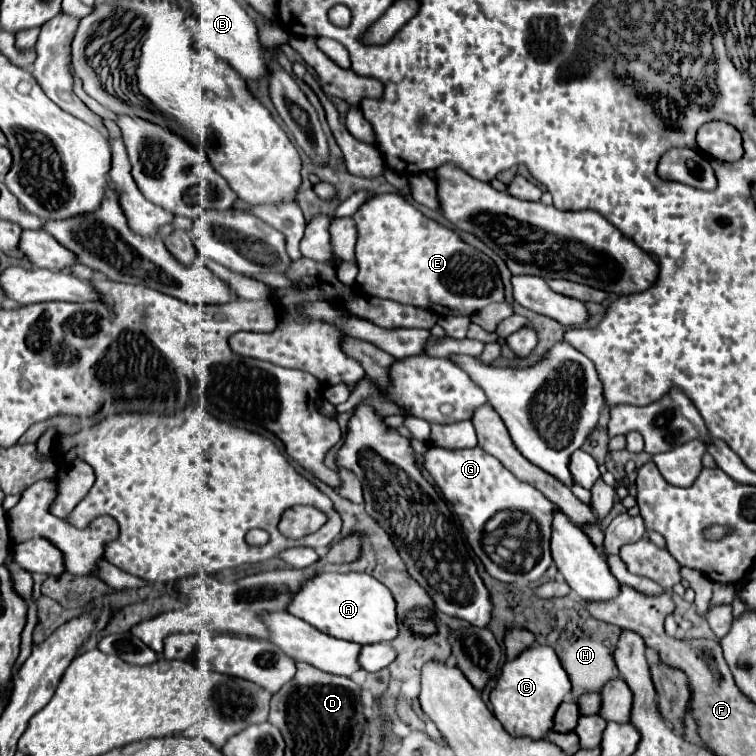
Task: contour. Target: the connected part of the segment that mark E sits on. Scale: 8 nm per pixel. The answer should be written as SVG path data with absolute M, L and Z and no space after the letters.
M374 195L354 213L354 221L358 227L356 261L360 273L356 283L360 291L424 309L442 305L454 315L474 315L490 301L504 299L496 263L464 243L452 229L424 217L402 195Z

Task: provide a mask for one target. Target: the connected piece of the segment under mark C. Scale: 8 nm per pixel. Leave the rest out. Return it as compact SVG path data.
M534 645L526 649L518 659L508 661L502 669L496 689L490 693L494 715L512 737L542 739L554 725L554 713L564 697L570 693L570 679L560 665L552 647Z

